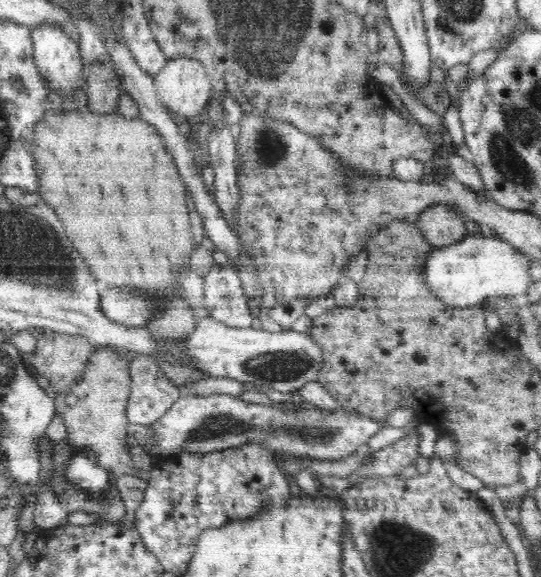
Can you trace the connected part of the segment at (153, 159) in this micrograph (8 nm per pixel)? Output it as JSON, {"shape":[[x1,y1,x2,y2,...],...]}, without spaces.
{"shape":[[93,111,45,113,33,133,35,170,39,176,40,195,55,214,75,249,83,255,91,273,111,287,131,287,143,293,157,293,161,299,158,312,145,325,157,342,182,343,197,328,197,317,189,302,179,295,175,269,189,267,189,255,194,250,189,222,187,191,173,156,167,151,155,127,141,117,127,119,118,112,99,115]]}

